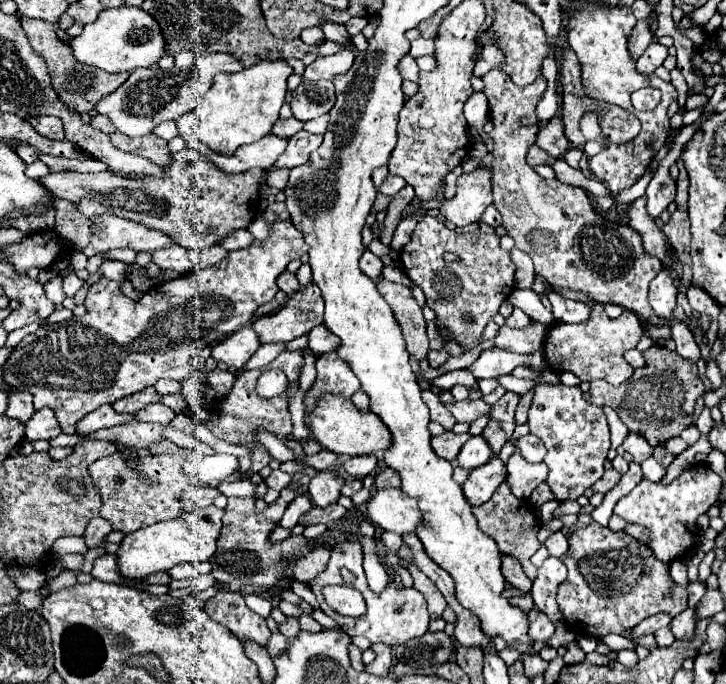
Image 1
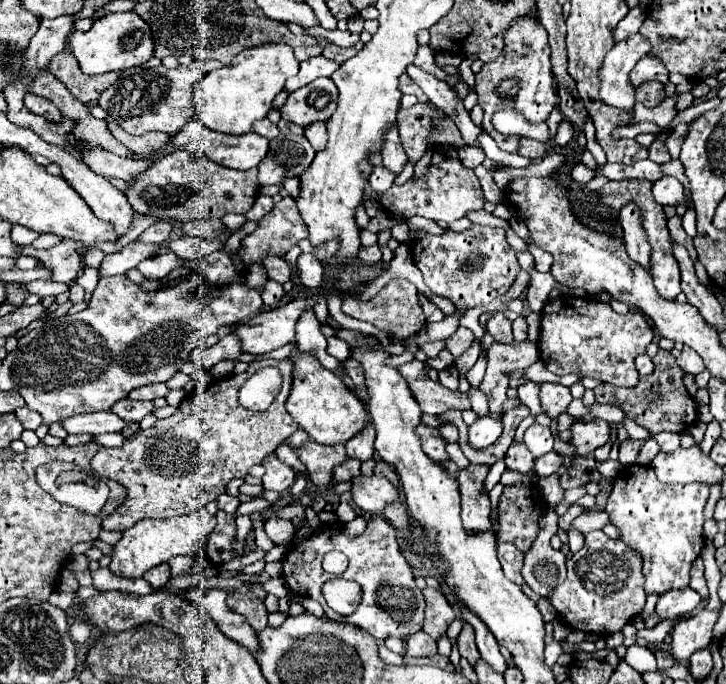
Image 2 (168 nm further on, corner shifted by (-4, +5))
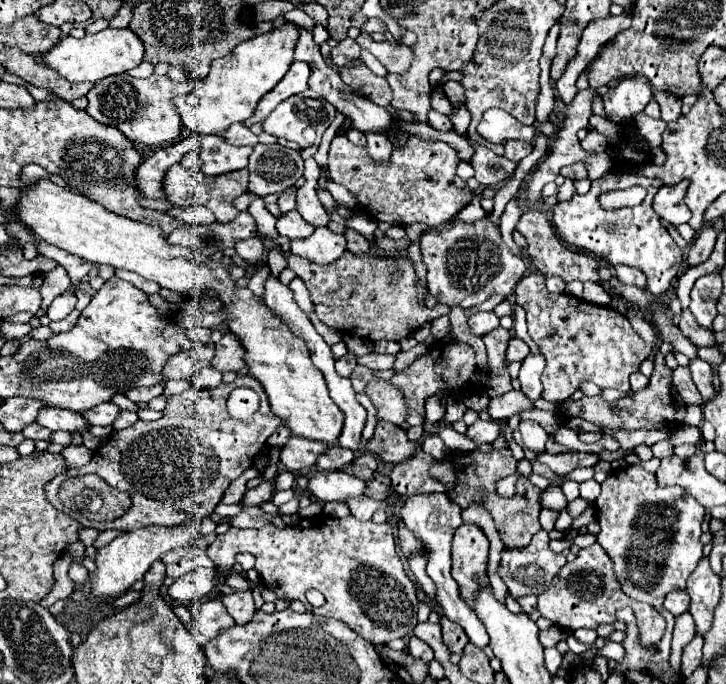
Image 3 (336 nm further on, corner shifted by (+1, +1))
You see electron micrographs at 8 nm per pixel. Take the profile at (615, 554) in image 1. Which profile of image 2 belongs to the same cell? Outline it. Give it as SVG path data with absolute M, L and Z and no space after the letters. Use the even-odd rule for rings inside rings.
M594 530L586 534L582 550L572 554L568 560L566 580L556 586L546 596L546 600L572 630L592 632L600 636L620 632L622 626L640 614L646 604L640 556L622 544L622 540L608 538L602 530Z

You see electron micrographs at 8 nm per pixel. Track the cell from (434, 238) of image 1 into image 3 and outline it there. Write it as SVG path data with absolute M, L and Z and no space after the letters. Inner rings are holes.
M489 218L473 224L455 224L451 230L421 236L421 256L427 266L429 292L447 306L471 308L495 294L509 296L523 278L527 264L509 252L499 228Z

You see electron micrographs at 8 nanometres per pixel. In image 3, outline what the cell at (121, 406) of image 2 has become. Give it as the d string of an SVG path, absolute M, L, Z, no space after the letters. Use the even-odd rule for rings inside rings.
M115 402L97 404L95 408L91 408L91 412L83 412L87 422L95 426L111 426L119 418L119 414L121 414L121 408Z

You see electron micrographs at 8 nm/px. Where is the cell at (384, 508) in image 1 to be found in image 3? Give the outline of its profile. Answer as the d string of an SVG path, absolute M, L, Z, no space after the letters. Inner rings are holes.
M315 472L309 480L309 494L321 502L345 502L349 496L365 496L367 482L345 472Z

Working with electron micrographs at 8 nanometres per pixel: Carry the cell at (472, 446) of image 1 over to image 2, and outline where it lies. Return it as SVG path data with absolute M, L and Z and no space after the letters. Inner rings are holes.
M484 416L478 418L472 426L470 426L470 446L474 448L486 448L490 444L496 442L496 438L502 434L502 422L492 418L492 416Z

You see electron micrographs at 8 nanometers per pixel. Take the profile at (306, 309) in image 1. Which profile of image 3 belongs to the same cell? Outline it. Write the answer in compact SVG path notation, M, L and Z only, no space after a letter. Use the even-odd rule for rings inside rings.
M225 334L217 344L215 344L215 360L213 366L221 372L229 370L241 370L245 362L245 348L239 342L235 334Z

